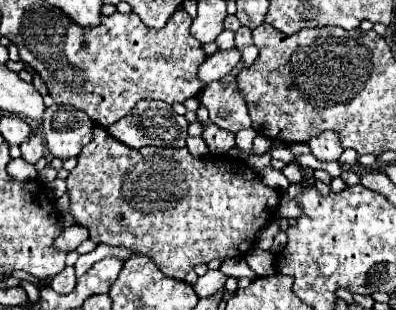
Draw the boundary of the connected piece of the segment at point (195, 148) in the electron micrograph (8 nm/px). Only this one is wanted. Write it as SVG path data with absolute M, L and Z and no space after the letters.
M188 137L186 147L188 147L188 151L192 153L192 157L196 157L196 159L210 155L210 151L208 151L208 147L206 147L206 143L204 143L202 137Z

